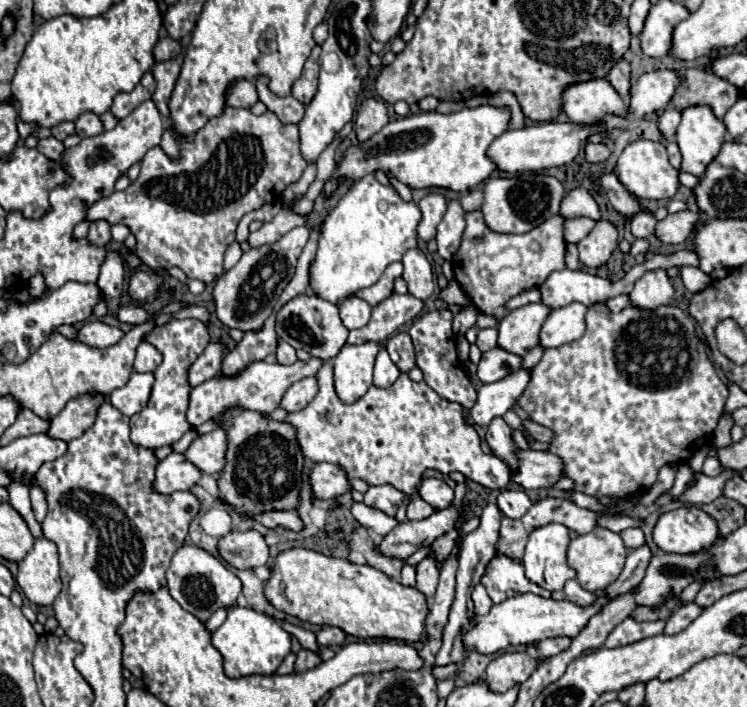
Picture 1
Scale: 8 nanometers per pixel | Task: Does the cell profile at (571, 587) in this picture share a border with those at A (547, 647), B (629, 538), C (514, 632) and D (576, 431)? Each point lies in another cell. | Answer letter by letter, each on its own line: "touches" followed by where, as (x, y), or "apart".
A: apart
B: apart
C: touches (574, 601)
D: apart

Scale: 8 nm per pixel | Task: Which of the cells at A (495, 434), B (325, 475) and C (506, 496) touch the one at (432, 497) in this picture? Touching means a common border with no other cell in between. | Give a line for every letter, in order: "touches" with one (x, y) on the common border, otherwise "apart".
A: apart
B: apart
C: apart

